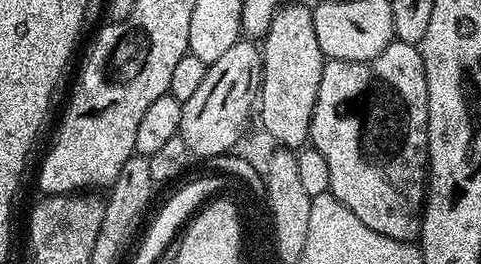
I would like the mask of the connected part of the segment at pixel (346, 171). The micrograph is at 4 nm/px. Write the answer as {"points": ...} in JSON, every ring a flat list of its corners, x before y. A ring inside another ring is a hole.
{"points":[[393,41,381,56,373,56,373,60,364,62,336,62,334,60,324,61,321,72,321,84,317,88,317,96,313,104,313,116,311,117,310,145,314,146,321,156,325,156,325,164,329,164,329,193,361,224,369,224,373,232,381,232,381,236,389,236,393,240,414,243,419,236,419,229,423,223,423,203,427,197,427,149,429,148,429,88,425,84,425,64,423,63,423,52,419,46,405,44,401,41]]}

